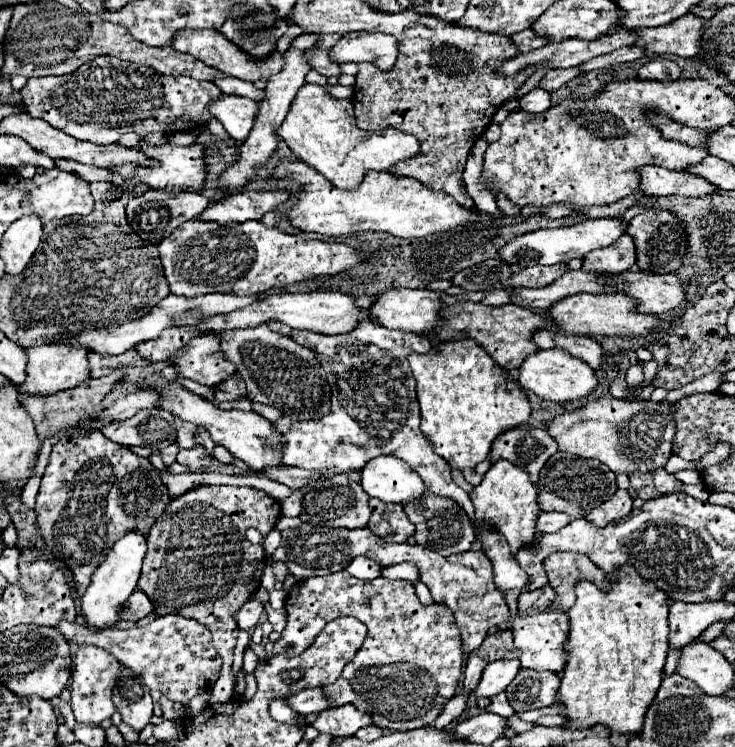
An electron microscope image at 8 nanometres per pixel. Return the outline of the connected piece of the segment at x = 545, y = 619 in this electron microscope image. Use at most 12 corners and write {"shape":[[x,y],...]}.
{"shape":[[517,613],[513,637],[521,665],[565,669],[569,617]]}

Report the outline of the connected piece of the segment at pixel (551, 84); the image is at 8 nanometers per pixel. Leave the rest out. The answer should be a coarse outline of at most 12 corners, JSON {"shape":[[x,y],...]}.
{"shape":[[553,69],[537,83],[551,91],[571,81],[577,73],[573,69]]}

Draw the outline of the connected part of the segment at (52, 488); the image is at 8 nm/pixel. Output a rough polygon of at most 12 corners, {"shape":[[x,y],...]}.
{"shape":[[59,433],[35,505],[81,597],[171,497],[145,457]]}

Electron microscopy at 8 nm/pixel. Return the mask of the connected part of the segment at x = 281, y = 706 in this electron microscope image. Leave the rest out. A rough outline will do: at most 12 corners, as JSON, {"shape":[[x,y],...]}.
{"shape":[[282,699],[269,706],[270,716],[279,722],[294,723],[295,712]]}

